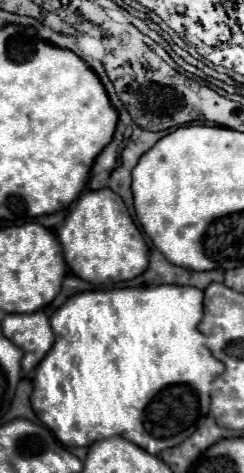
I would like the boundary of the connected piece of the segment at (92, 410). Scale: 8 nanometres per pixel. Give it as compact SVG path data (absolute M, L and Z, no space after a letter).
M164 284L164 286L146 286L146 288L114 288L114 290L92 290L92 292L80 292L72 298L68 298L62 308L58 308L54 312L54 316L50 318L50 326L56 334L56 342L52 346L52 350L46 354L44 364L40 362L36 368L36 376L34 376L34 392L30 396L32 400L32 408L36 412L36 416L56 434L56 438L64 444L64 446L90 446L96 440L104 440L104 438L112 438L112 436L122 436L134 444L138 444L140 448L144 448L150 454L158 454L164 448L168 448L170 440L162 440L162 438L152 438L142 424L144 418L144 408L148 406L148 402L154 398L154 394L158 394L162 388L172 386L172 384L186 384L192 386L192 390L196 390L196 394L206 394L212 386L212 380L224 370L224 364L220 360L216 360L210 350L206 348L206 336L198 330L198 324L202 320L202 298L204 292L192 286L174 286L174 284Z

